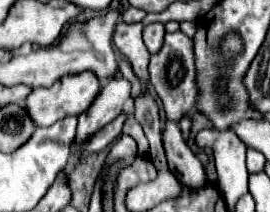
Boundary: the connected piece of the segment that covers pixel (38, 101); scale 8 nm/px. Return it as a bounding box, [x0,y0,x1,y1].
[25,71,101,127]

